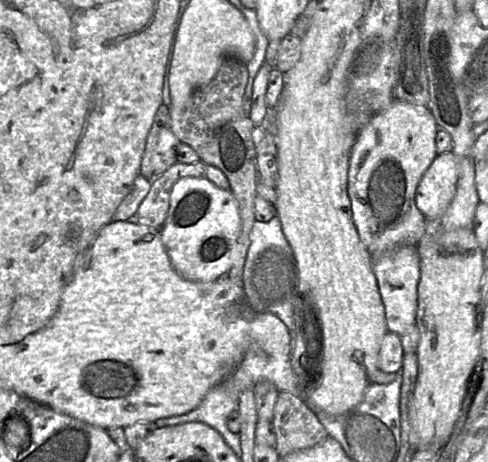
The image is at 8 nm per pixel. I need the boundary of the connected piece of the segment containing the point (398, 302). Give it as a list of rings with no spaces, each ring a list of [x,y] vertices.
[[[401,245],[373,260],[373,271],[385,308],[387,330],[403,336],[416,325],[420,258],[417,246]]]

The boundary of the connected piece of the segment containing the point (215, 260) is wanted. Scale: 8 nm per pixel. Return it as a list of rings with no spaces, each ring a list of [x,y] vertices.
[[[205,176],[183,177],[173,185],[160,236],[172,266],[182,277],[195,282],[211,282],[225,275],[236,264],[236,243],[240,230],[238,204],[230,190],[217,187]]]

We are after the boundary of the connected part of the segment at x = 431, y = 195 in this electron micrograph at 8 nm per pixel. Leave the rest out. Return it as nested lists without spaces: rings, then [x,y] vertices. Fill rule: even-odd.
[[[454,153],[437,154],[421,177],[415,194],[416,206],[427,220],[435,219],[447,210],[456,194],[458,177]]]

